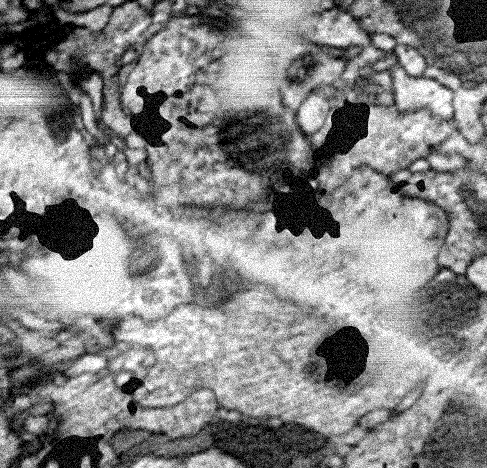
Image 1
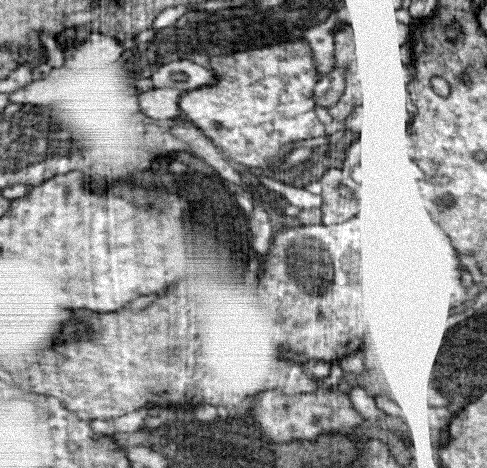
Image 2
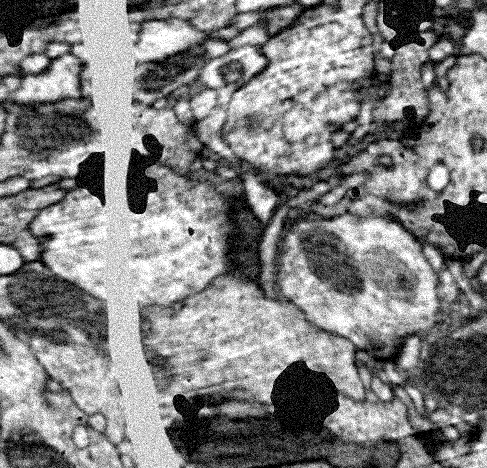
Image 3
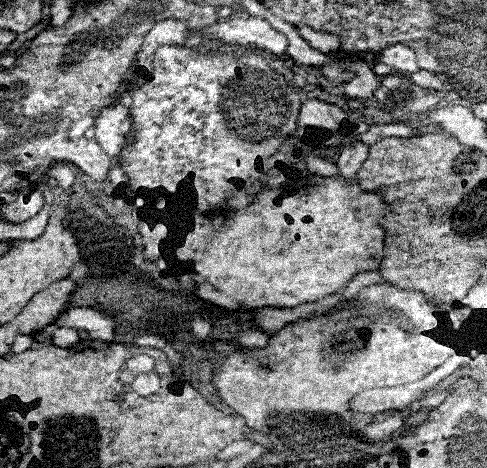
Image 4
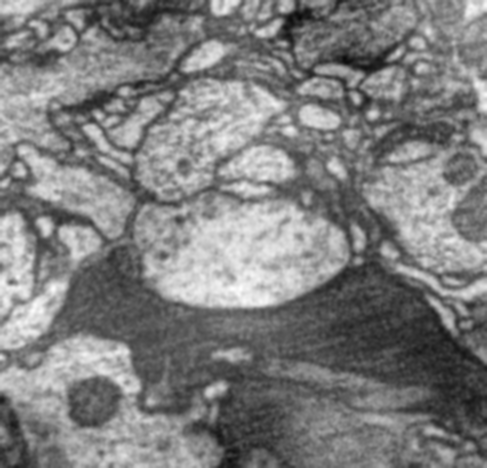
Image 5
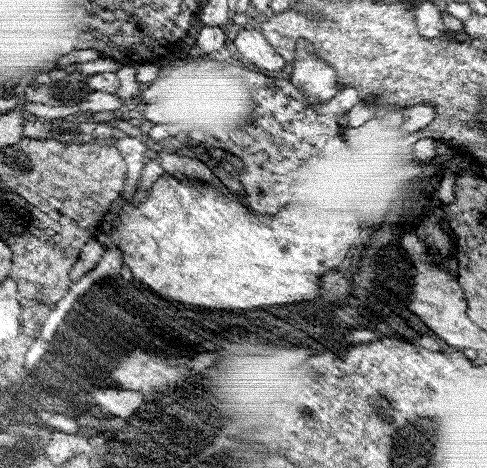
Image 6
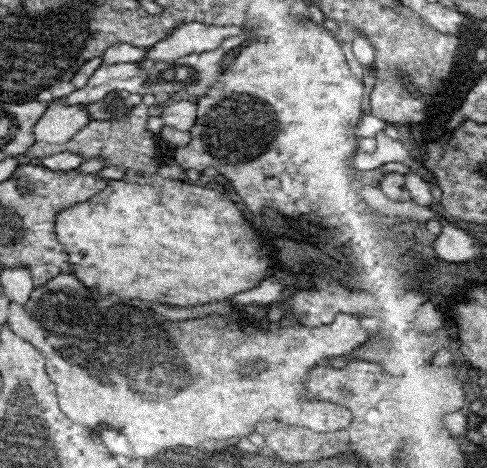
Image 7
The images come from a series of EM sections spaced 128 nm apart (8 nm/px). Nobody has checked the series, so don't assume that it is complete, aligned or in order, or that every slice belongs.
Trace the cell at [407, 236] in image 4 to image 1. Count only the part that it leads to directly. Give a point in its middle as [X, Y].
[480, 212]

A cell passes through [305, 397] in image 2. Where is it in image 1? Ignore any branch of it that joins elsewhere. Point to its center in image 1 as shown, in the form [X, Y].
[86, 412]

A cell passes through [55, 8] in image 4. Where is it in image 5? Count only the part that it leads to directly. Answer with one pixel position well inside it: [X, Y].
[63, 38]

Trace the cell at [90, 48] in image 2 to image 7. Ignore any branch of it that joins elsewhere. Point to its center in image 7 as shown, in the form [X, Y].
[192, 38]

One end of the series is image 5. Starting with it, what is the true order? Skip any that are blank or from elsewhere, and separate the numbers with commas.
5, 6, 4, 7, 1, 3, 2

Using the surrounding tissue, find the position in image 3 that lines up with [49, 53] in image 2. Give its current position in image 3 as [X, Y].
[36, 37]

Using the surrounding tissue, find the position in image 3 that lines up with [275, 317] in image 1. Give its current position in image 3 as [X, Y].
[222, 311]

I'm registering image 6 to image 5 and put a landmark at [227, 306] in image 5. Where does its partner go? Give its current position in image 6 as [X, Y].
[258, 305]

